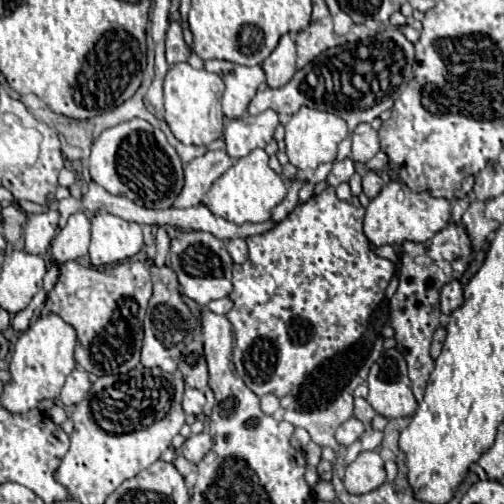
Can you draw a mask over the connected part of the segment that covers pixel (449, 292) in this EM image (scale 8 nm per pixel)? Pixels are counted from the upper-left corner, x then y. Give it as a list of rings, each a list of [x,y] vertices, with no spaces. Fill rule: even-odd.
[[[457,280],[445,284],[445,288],[441,290],[441,312],[445,316],[449,316],[461,304],[463,304],[463,288],[461,288],[461,284]]]

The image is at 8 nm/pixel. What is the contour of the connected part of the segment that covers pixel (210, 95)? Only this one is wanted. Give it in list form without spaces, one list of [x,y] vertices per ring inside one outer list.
[[[188,58],[179,63],[168,62],[170,66],[163,80],[163,98],[165,98],[165,122],[171,132],[183,144],[207,146],[215,138],[221,138],[223,132],[223,112],[221,112],[221,96],[223,96],[223,80],[219,74],[207,70],[195,70],[188,63]]]

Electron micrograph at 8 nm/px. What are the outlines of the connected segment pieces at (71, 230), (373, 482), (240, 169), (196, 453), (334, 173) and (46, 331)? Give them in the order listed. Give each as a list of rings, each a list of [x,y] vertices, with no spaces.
[[[83,212],[71,214],[67,224],[51,242],[51,256],[59,260],[59,264],[85,256],[89,248],[89,228],[89,218]]]
[[[377,450],[361,452],[345,470],[343,484],[349,494],[367,494],[385,482],[383,460]]]
[[[255,148],[249,156],[237,160],[219,180],[213,182],[207,194],[207,208],[233,224],[267,222],[271,210],[285,198],[285,194],[287,188],[283,178],[269,168],[269,154],[261,148]]]
[[[201,432],[201,434],[195,434],[195,436],[191,436],[191,438],[185,440],[185,444],[181,448],[181,454],[189,462],[199,464],[201,458],[209,452],[209,448],[211,448],[211,436],[207,432]]]
[[[345,158],[345,160],[335,160],[333,162],[333,170],[327,176],[327,184],[331,186],[339,186],[341,182],[347,182],[353,176],[355,168],[353,168],[353,160]]]
[[[45,314],[37,318],[35,324],[31,324],[21,336],[15,346],[9,372],[11,372],[11,382],[3,390],[1,402],[9,412],[29,412],[35,408],[43,398],[57,398],[67,374],[75,368],[75,358],[73,350],[77,344],[77,334],[71,324],[67,324],[61,316],[57,314]]]

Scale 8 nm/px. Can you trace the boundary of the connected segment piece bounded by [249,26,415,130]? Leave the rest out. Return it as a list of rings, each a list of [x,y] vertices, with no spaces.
[[[389,26],[373,38],[347,42],[325,50],[305,68],[297,70],[285,86],[257,92],[249,104],[249,114],[259,114],[271,108],[279,116],[291,116],[301,106],[309,106],[341,116],[349,124],[349,130],[353,130],[361,122],[373,122],[373,118],[395,104],[411,78],[413,58],[413,44],[399,28]]]

